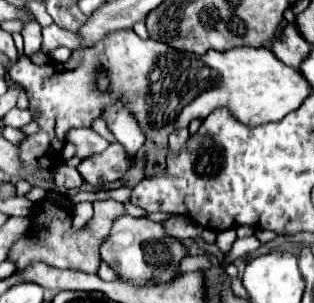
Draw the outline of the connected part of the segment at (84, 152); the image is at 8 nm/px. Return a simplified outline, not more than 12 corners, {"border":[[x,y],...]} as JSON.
{"border":[[73,128],[65,140],[85,160],[109,142],[91,128]]}

